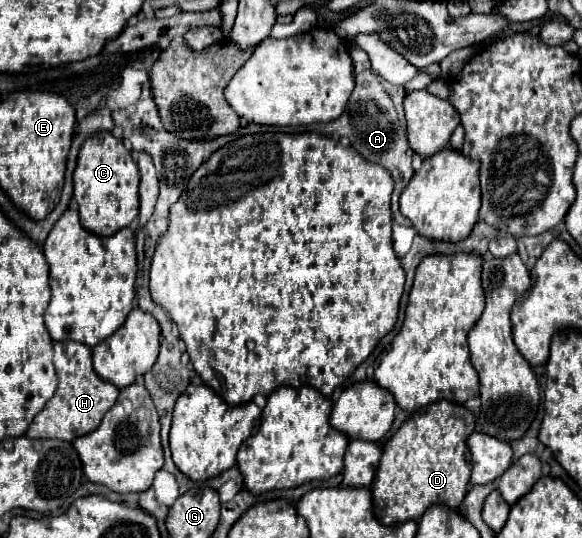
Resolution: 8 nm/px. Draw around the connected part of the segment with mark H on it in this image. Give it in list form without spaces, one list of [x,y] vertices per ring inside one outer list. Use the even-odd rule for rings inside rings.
[[[76,341],[54,343],[54,367],[58,373],[56,395],[36,415],[26,435],[30,439],[72,441],[76,437],[92,433],[100,425],[106,411],[116,403],[120,391],[112,383],[96,375],[96,371],[92,369],[92,349],[84,343],[76,343]]]

